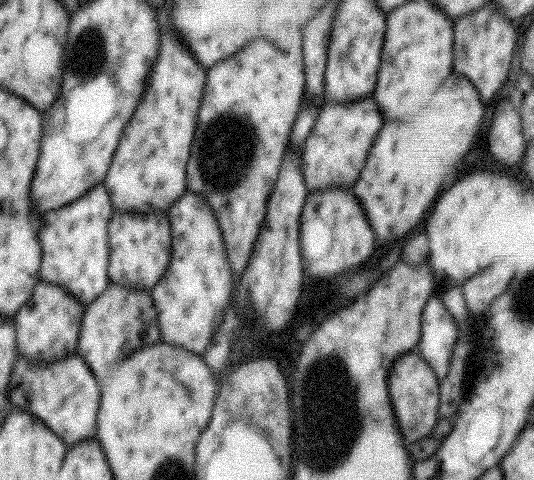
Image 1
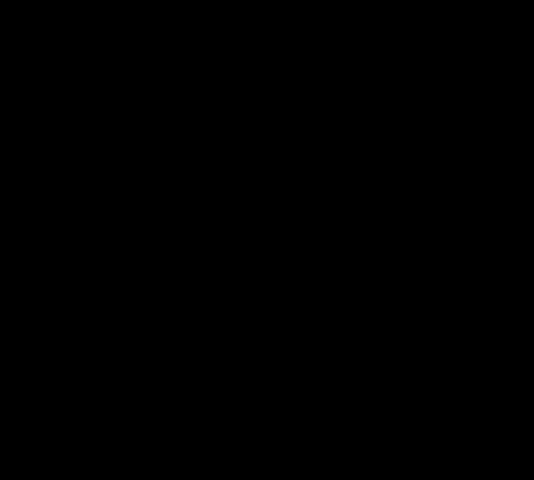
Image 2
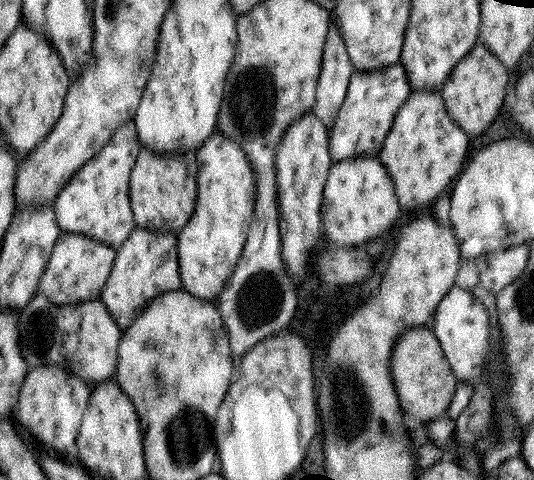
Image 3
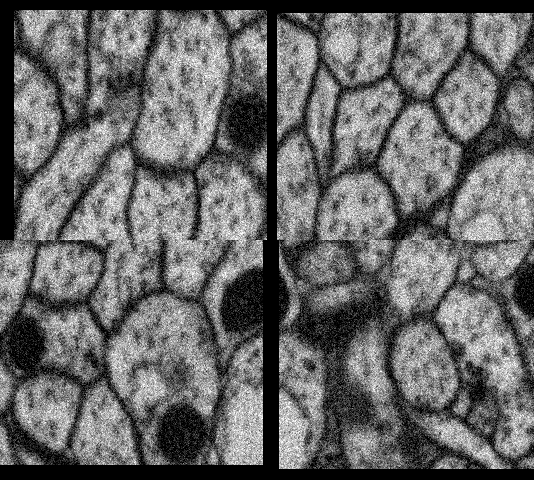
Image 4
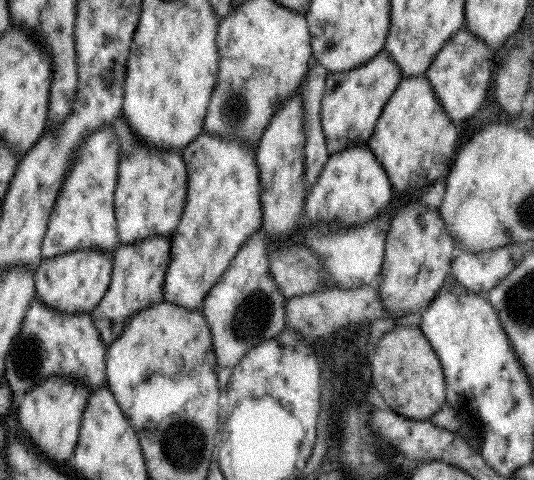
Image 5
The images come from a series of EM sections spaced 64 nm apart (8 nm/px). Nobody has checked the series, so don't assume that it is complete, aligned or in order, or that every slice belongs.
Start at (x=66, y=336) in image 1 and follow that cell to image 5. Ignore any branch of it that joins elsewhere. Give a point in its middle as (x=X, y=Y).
(x=73, y=283)

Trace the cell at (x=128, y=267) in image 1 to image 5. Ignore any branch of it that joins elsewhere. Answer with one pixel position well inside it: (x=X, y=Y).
(x=150, y=195)

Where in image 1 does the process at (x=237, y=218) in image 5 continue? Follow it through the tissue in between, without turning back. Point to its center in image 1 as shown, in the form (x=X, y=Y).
(x=191, y=298)

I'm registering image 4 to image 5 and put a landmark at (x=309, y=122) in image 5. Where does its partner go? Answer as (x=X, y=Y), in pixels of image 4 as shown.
(x=318, y=134)

